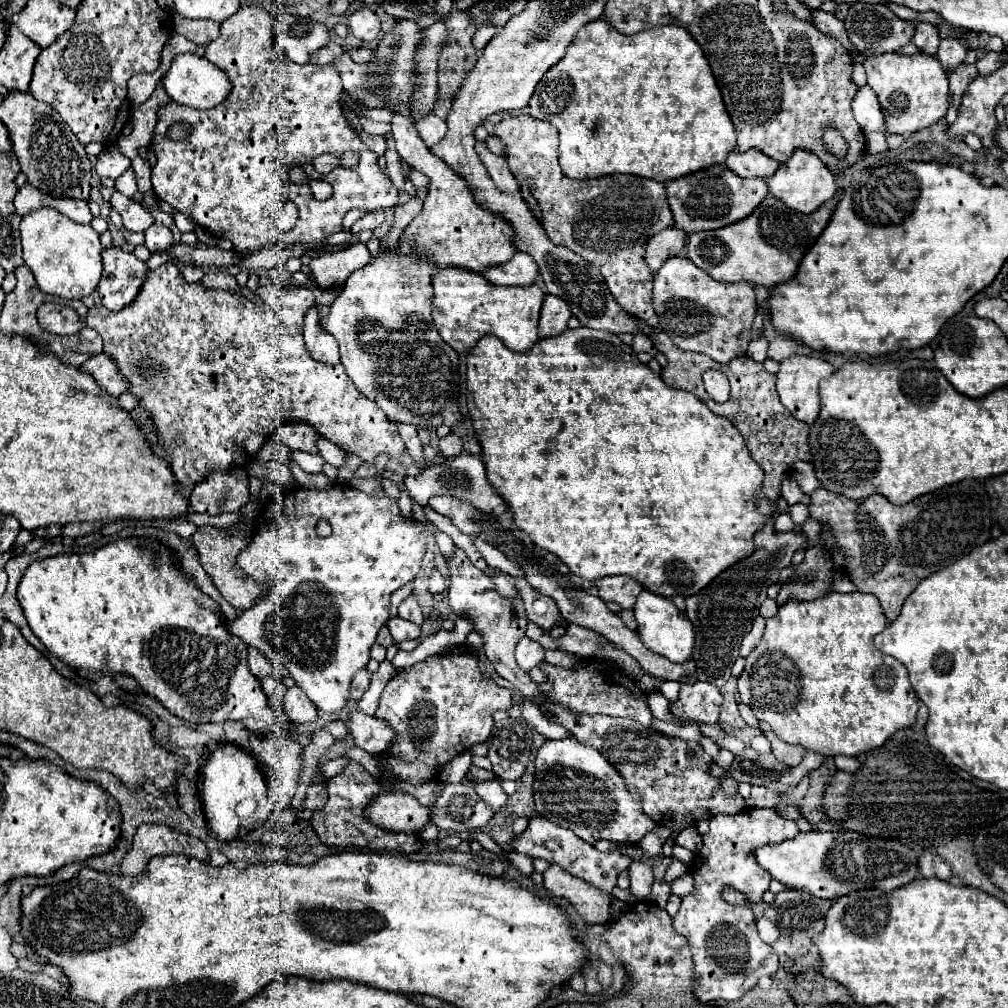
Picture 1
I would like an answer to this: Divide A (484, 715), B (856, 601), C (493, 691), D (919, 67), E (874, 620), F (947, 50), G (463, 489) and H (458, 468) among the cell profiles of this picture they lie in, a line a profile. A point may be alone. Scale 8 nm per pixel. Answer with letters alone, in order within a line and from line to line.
A C
B E
D
F
G H

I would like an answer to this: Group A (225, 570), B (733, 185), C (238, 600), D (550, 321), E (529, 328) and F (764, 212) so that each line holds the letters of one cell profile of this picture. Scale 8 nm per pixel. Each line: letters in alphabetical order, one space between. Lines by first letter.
A C
B
D
E
F

